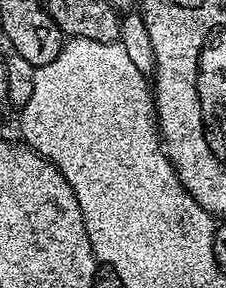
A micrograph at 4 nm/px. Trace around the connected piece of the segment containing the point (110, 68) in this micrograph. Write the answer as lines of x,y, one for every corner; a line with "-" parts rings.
67,38
56,61
37,68
32,98
20,108
20,115
21,138
26,146
52,161
72,185
95,260
108,253
110,241
140,239
144,233
148,235
150,227
176,227
176,223
194,227
194,231
196,227
208,227
209,213
187,193
166,156
158,134
151,84
136,69
121,43

